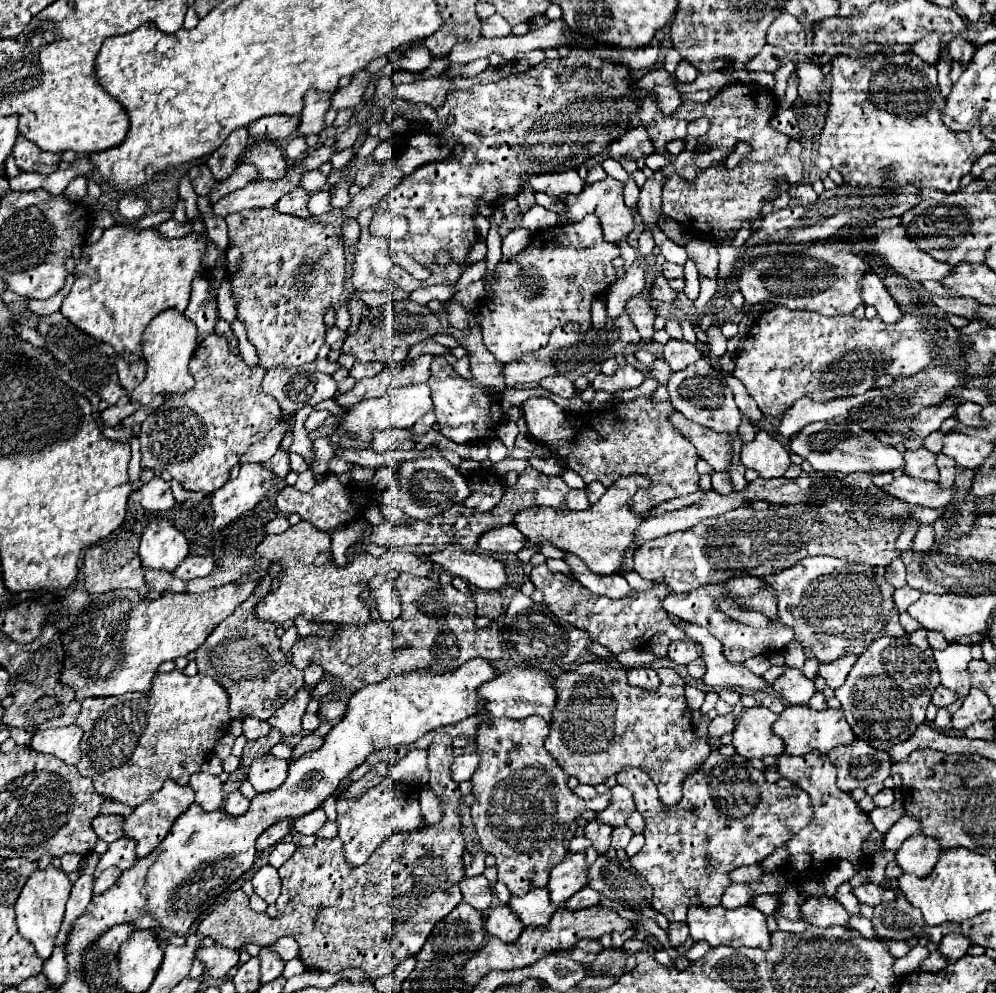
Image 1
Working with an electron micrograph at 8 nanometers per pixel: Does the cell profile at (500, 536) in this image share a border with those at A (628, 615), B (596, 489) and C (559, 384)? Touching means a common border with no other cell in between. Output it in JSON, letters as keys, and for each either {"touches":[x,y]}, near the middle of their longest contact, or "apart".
{"A":"apart","B":"apart","C":"apart"}

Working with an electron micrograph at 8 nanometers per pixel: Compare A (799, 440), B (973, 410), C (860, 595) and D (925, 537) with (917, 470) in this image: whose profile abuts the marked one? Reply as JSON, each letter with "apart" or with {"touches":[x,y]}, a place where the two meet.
{"A":{"touches":[903,461]},"B":"apart","C":"apart","D":"apart"}

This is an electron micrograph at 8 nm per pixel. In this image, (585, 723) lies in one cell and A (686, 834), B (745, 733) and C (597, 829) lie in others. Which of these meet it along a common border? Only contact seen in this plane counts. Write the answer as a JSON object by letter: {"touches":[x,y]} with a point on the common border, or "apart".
{"A":{"touches":[658,786]},"B":"apart","C":"apart"}

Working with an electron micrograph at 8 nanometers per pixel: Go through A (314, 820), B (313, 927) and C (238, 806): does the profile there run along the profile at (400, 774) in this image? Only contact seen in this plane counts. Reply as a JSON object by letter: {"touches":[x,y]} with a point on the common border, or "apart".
{"A":"apart","B":{"touches":[428,768]},"C":"apart"}

